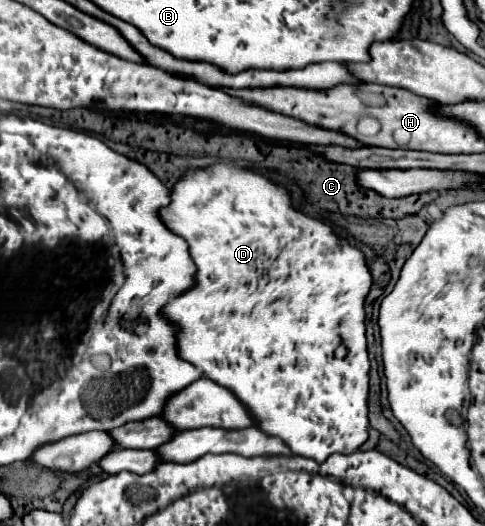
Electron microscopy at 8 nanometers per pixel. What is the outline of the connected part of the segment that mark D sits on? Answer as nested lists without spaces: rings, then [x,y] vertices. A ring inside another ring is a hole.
[[[220,163],[220,165],[208,167],[208,169],[188,171],[174,185],[172,203],[166,209],[162,209],[162,219],[166,219],[164,223],[166,223],[166,227],[170,227],[170,231],[174,231],[176,235],[180,235],[180,237],[184,237],[188,241],[190,257],[194,259],[194,263],[198,267],[196,287],[190,289],[188,293],[176,297],[170,305],[166,305],[162,309],[162,313],[172,323],[180,325],[178,353],[182,355],[182,359],[186,359],[188,363],[202,369],[202,373],[208,379],[212,379],[218,385],[230,389],[250,409],[250,413],[258,419],[258,429],[262,429],[268,435],[282,437],[284,443],[296,455],[310,457],[310,459],[316,459],[318,463],[322,463],[334,453],[354,453],[368,439],[368,417],[366,417],[368,415],[368,405],[366,405],[366,401],[368,401],[370,361],[368,361],[366,337],[364,337],[364,315],[360,315],[360,313],[362,313],[362,307],[364,307],[362,299],[366,299],[366,295],[370,291],[372,277],[370,277],[370,271],[366,267],[364,255],[356,247],[350,247],[348,241],[338,239],[332,233],[330,225],[322,223],[318,219],[306,217],[300,211],[294,211],[292,205],[290,205],[290,195],[288,195],[286,189],[274,185],[272,181],[268,181],[264,175],[260,175],[256,171],[236,167],[234,163]],[[338,345],[346,347],[346,355],[342,359],[336,359],[336,355],[334,355]]]

